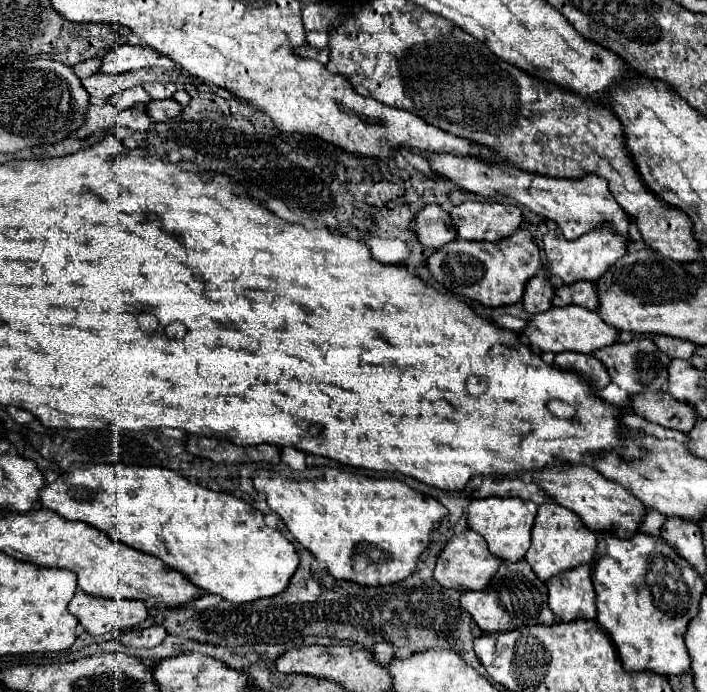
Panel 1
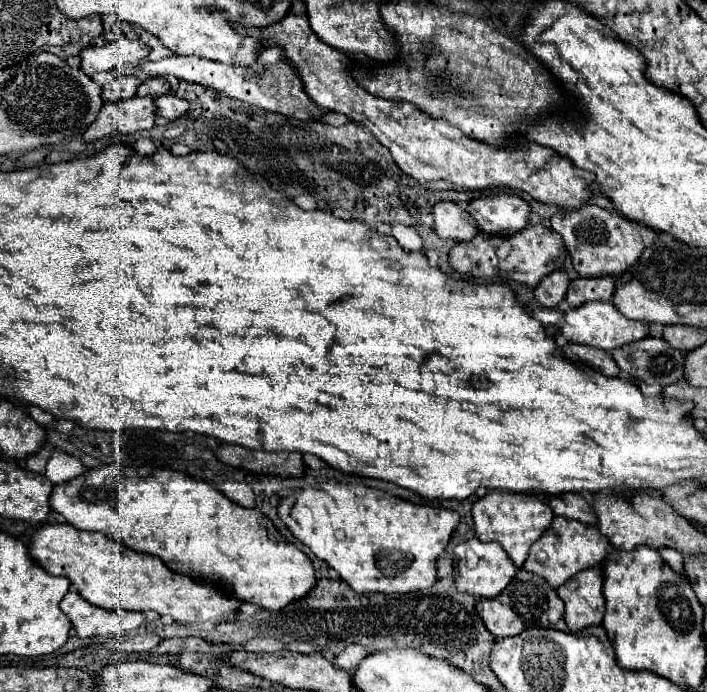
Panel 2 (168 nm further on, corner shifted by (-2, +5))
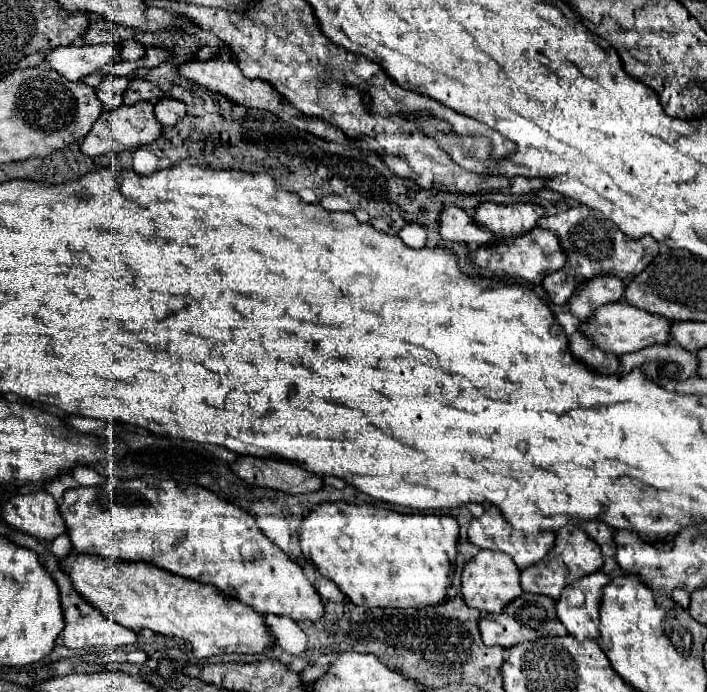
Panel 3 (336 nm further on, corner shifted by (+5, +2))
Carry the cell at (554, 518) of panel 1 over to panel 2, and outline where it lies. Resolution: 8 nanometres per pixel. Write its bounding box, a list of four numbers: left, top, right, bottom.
[524,517,610,587]

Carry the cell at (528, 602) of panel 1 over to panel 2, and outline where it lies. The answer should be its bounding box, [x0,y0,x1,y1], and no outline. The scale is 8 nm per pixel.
[476,569,568,639]

